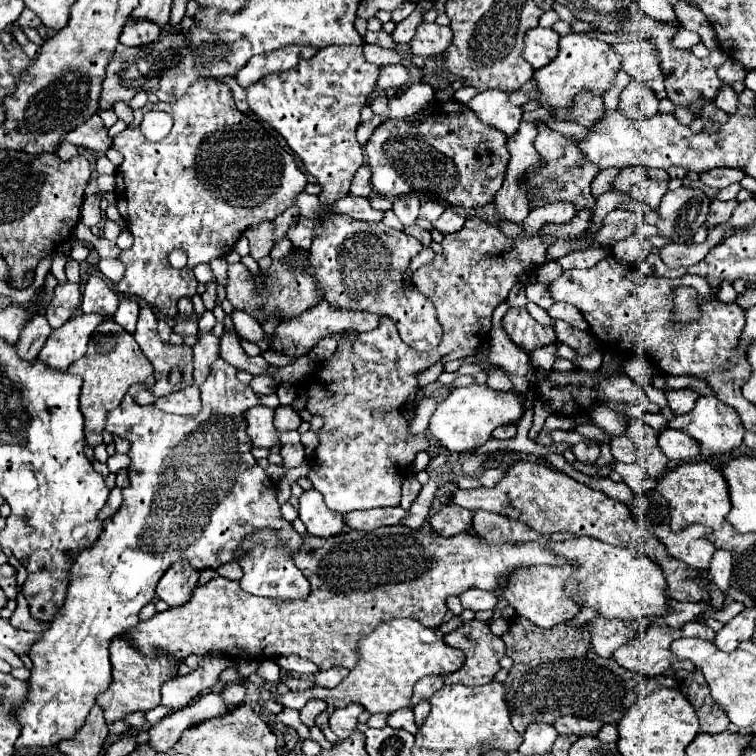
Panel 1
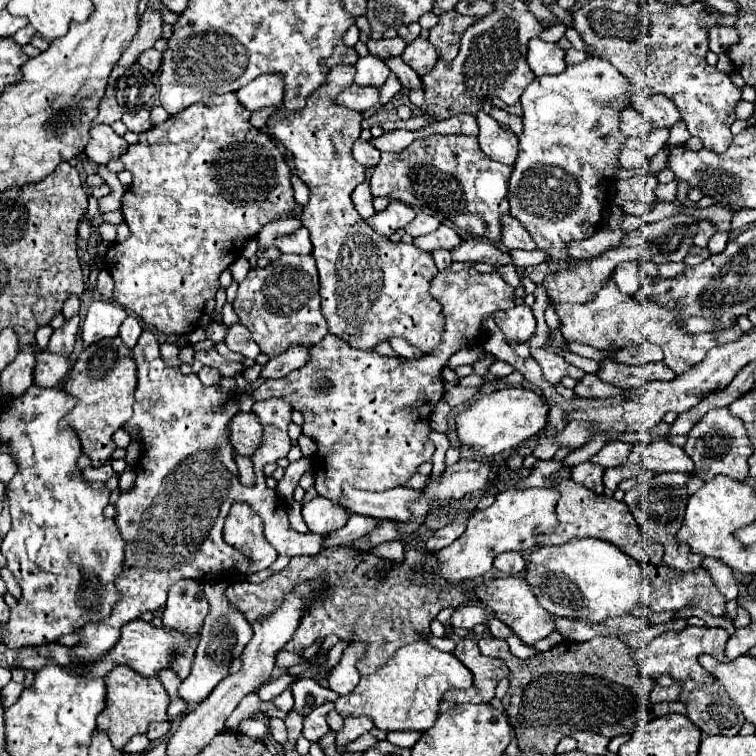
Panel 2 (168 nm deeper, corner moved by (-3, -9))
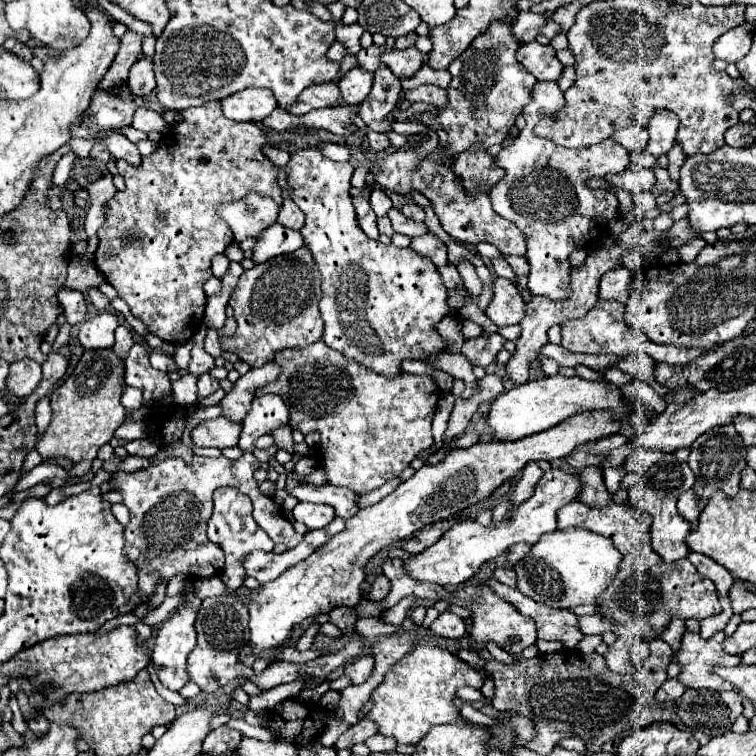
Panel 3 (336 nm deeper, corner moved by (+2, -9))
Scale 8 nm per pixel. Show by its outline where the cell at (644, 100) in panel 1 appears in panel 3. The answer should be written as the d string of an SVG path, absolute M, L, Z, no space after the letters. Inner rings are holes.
M642 125L624 127L624 129L616 131L612 135L612 139L628 151L644 151L646 149L646 145L644 145L644 127Z

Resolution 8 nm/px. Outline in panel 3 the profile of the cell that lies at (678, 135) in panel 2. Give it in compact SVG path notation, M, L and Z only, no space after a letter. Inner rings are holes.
M674 145L674 147L668 151L668 161L670 161L668 173L670 173L670 177L672 177L674 181L678 181L678 177L680 177L680 167L684 165L684 159L686 159L686 157L684 157L680 145Z

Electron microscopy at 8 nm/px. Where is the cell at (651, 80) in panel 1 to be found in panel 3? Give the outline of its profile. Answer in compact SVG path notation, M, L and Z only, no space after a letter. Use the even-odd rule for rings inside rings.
M668 111L656 113L656 117L652 117L652 121L648 125L648 131L650 131L650 141L648 141L646 151L650 155L654 155L656 159L660 155L666 155L676 139L676 131L678 131L676 115L668 113Z

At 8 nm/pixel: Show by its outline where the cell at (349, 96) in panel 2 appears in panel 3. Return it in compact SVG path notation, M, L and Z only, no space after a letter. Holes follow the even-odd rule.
M322 83L322 85L310 85L300 93L300 97L288 107L288 113L292 115L304 115L312 109L322 109L322 107L334 107L336 101L340 99L338 95L338 85L336 83Z

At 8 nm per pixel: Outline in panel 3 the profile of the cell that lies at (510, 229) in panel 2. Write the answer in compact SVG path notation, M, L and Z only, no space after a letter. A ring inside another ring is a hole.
M506 257L506 261L512 267L512 271L516 273L516 285L520 289L524 289L526 281L528 281L528 271L530 271L530 265L528 265L526 257Z

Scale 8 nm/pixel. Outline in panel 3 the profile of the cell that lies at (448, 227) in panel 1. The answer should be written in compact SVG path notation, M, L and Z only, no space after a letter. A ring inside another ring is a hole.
M426 233L426 235L414 237L410 247L412 247L418 255L430 259L436 267L448 263L448 251L446 251L446 245L444 245L444 241L442 241L440 237L436 237L434 233Z

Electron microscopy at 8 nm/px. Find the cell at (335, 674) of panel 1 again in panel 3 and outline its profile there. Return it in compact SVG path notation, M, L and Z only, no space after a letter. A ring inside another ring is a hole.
M370 655L356 657L356 661L346 663L346 675L350 675L354 685L364 683L372 675L372 669L374 669L374 659Z

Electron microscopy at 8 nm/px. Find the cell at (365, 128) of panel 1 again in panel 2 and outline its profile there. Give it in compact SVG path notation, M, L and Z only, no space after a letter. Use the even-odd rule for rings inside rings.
M357 139L353 145L353 157L365 167L373 167L379 161L379 151L371 145L371 141Z

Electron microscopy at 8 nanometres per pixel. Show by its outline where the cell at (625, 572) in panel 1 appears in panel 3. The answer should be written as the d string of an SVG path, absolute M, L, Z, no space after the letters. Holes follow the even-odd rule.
M556 529L552 533L544 533L528 555L516 563L514 571L518 573L520 593L548 607L568 609L584 603L596 603L598 595L618 573L620 561L622 553L618 553L610 539L584 529Z

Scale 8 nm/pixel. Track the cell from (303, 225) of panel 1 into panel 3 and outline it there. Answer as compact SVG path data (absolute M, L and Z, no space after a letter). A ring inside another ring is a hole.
M270 225L256 239L256 245L252 249L252 261L254 263L266 263L272 257L300 249L302 243L304 241L302 241L300 231L292 231L292 229L286 229L282 225Z

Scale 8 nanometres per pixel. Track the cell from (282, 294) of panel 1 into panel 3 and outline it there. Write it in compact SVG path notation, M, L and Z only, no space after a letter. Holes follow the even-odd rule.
M302 245L294 253L286 253L280 257L274 257L272 261L254 265L250 271L244 271L240 275L240 281L228 301L228 305L234 309L234 319L236 319L238 327L232 337L224 337L220 341L222 351L230 351L230 353L238 355L250 367L262 367L268 361L272 361L272 353L276 353L280 349L308 347L308 345L320 341L322 329L324 329L320 309L318 309L320 299L322 299L322 275L306 245Z

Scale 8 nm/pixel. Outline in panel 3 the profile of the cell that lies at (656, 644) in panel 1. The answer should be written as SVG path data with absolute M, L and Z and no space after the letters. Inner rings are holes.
M724 631L716 633L712 639L704 641L698 633L684 633L682 649L676 653L678 663L682 665L682 673L678 681L692 689L712 689L712 691L726 691L734 689L728 681L714 673L714 665L722 667L736 667L740 665L740 657L728 655L724 647Z

